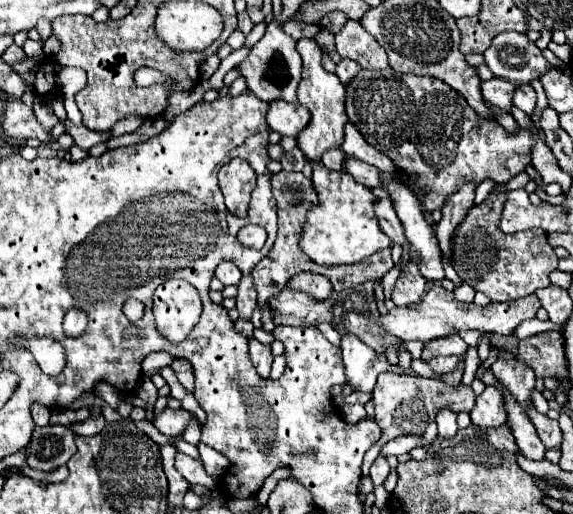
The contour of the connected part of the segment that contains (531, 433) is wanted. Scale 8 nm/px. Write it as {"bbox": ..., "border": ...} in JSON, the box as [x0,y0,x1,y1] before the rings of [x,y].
{"bbox":[481,370,545,460],"border":[[[487,370],[481,378],[485,384],[493,384],[497,386],[499,390],[505,392],[507,396],[507,406],[509,406],[509,418],[507,418],[507,424],[515,436],[515,442],[521,450],[521,454],[527,458],[527,460],[543,460],[545,456],[545,446],[541,446],[541,440],[537,436],[537,431],[531,421],[527,420],[527,414],[519,408],[519,404],[513,400],[513,396],[495,380],[495,376]]]}

